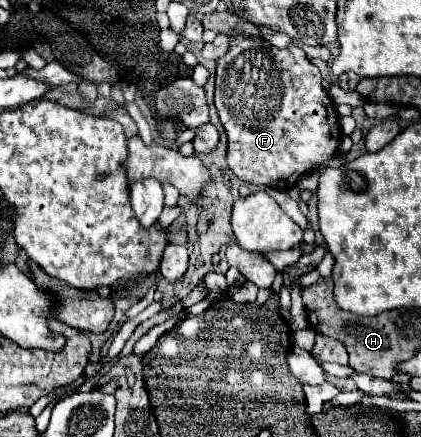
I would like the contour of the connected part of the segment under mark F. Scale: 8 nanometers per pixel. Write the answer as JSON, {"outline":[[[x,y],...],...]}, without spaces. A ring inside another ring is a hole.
{"outline":[[[233,35],[229,51],[217,61],[215,107],[227,133],[227,165],[241,181],[251,185],[289,191],[299,177],[313,171],[319,163],[329,161],[341,143],[339,115],[321,85],[321,73],[297,45],[277,49],[259,37]]]}

